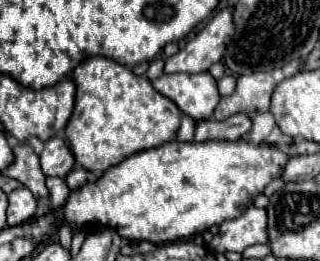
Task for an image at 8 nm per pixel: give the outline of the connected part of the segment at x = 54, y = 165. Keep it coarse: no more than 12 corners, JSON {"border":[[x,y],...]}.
{"border":[[63,136],[45,142],[41,170],[65,178],[75,158]]}

